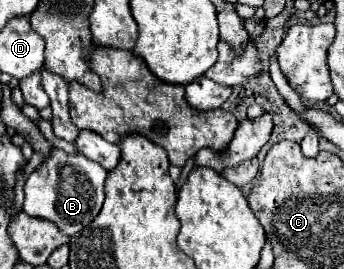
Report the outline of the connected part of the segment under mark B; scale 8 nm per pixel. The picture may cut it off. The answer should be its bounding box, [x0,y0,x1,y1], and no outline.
[24,148,108,236]

